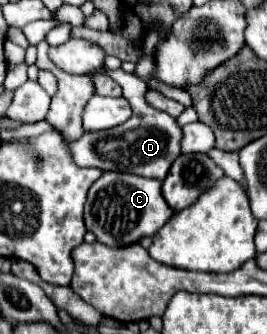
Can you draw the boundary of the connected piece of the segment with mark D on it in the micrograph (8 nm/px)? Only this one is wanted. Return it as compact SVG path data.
M115 69L115 71L107 71L107 75L111 75L111 79L115 79L115 83L121 86L122 96L129 101L133 115L127 123L119 127L97 133L83 133L81 139L67 143L75 163L79 167L99 167L103 171L133 173L163 181L171 163L181 155L181 135L183 135L181 125L171 115L151 107L145 101L147 83L143 83L135 73L125 73L123 69Z

